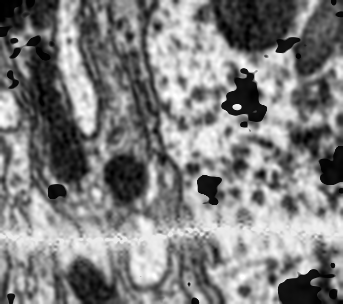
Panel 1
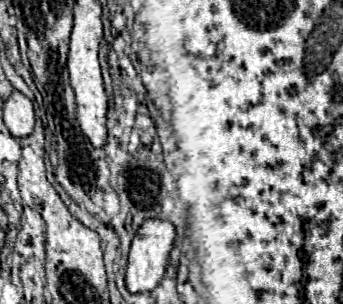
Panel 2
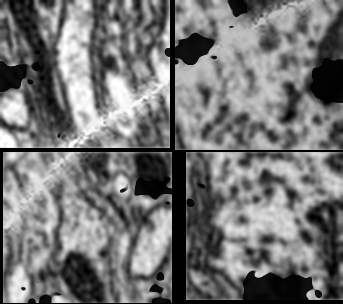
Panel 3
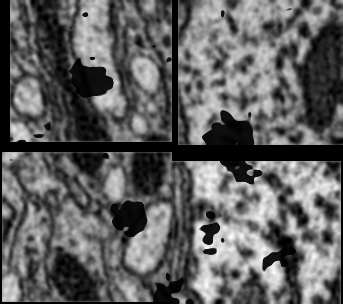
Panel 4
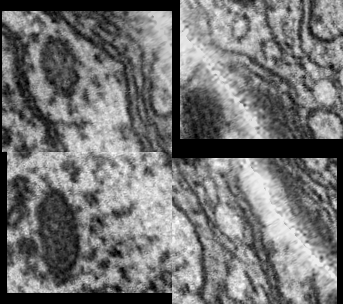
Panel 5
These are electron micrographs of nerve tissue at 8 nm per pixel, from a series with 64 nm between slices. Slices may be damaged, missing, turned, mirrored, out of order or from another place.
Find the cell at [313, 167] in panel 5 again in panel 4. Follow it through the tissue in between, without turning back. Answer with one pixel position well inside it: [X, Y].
[28, 99]

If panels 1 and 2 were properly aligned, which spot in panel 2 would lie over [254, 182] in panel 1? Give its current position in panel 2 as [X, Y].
[264, 172]

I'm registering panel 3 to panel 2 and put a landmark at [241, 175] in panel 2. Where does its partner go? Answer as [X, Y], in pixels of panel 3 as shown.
[262, 173]

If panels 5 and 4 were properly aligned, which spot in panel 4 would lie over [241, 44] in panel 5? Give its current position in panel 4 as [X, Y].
[84, 216]

